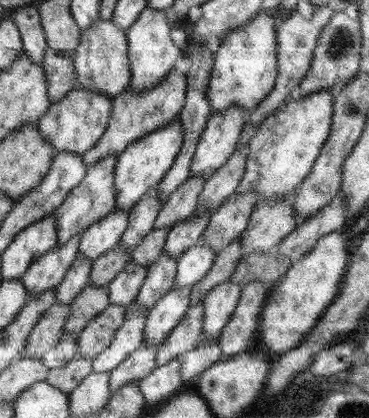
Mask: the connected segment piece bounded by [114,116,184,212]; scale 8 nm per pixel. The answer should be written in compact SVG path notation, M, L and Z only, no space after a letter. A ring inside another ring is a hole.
M176 116L168 125L162 125L158 129L136 139L129 144L120 154L115 171L115 210L131 210L144 194L156 190L158 184L166 177L168 170L174 165L176 156L180 152L180 146L184 144L184 126Z

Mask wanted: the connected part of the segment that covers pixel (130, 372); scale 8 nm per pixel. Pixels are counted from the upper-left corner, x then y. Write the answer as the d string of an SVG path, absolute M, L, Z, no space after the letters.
M142 345L110 371L110 390L120 389L126 383L139 381L156 368L158 345Z

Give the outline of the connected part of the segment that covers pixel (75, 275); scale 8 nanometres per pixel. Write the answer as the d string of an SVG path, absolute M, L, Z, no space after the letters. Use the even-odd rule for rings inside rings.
M82 253L76 255L76 259L70 265L66 276L56 287L57 302L56 304L71 304L76 295L88 284L90 280L90 270L92 270L93 260L84 257Z

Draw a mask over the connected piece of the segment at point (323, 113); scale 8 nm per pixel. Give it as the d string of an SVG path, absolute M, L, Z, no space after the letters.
M324 89L298 100L287 100L260 124L256 136L246 144L248 163L236 194L254 190L259 200L293 197L298 185L312 171L318 154L332 130L331 89Z

